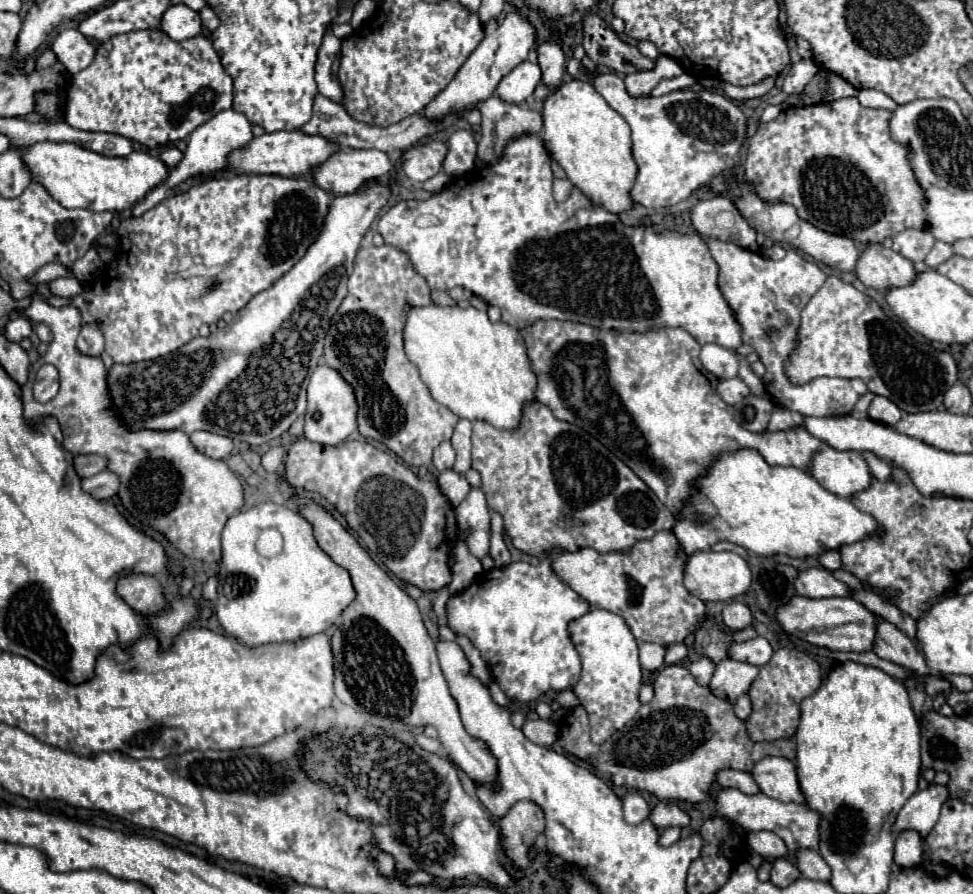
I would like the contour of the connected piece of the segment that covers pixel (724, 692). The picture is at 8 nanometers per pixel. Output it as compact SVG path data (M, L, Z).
M725 658L715 666L709 688L713 690L713 694L717 694L717 698L735 702L737 696L749 690L757 674L759 670L755 666L749 666L747 662L739 662L733 658Z

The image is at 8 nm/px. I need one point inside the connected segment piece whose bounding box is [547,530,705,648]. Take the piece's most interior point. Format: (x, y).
(644, 586)

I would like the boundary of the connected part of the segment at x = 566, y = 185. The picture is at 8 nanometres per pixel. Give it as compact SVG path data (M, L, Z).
M568 179L553 180L553 196L557 202L563 202L565 198L569 197L572 191L573 185Z

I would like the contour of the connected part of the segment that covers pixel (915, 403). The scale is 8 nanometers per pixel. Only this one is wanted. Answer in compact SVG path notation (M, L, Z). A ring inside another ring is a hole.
M829 276L827 280L825 280L825 284L817 290L817 294L809 300L809 304L805 306L805 310L801 312L801 326L799 326L799 336L797 336L797 348L795 348L795 352L791 354L791 358L789 358L789 362L787 362L787 366L785 366L785 372L787 372L787 376L789 376L789 380L793 382L793 384L803 384L803 382L809 382L809 380L813 380L813 378L819 378L819 376L839 376L839 378L861 378L865 384L867 384L867 388L873 392L873 394L879 394L879 396L885 396L885 398L889 398L891 402L895 402L903 412L929 412L929 410L939 410L941 408L941 404L943 404L943 394L957 382L957 364L955 364L955 358L951 356L951 352L947 352L947 350L935 350L935 348L931 348L929 344L921 344L921 342L917 342L913 336L909 336L907 332L905 332L905 328L901 326L901 324L897 324L897 322L893 322L891 318L887 318L885 316L885 312L877 306L877 302L875 300L871 300L869 296L865 296L863 292L859 292L855 286L851 286L851 284L847 284L847 282L843 282L843 280L839 280L839 278L835 278L835 276Z

